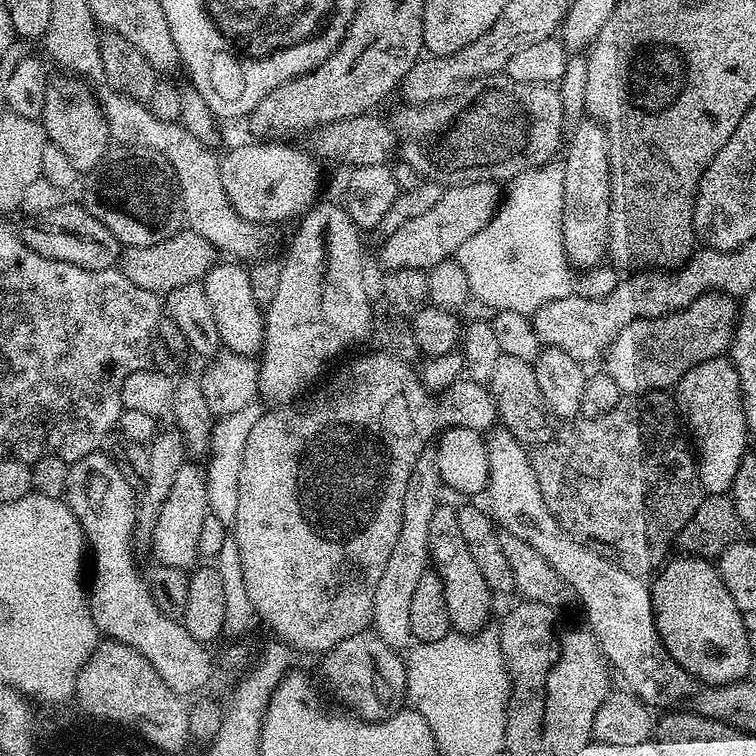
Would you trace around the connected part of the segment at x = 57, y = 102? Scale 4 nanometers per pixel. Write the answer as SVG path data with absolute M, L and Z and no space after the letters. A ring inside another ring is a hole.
M75 74L53 75L46 86L46 106L42 106L40 120L49 144L58 146L77 174L87 174L100 165L110 151L112 135L99 99L92 97L89 81Z

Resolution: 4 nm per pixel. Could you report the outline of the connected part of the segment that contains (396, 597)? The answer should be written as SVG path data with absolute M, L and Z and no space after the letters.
M426 450L420 455L418 462L414 462L414 470L410 470L410 482L406 482L406 498L402 498L402 530L398 530L394 551L391 552L386 567L382 570L382 578L374 589L371 627L382 638L382 642L386 642L386 646L397 650L407 649L413 643L410 601L422 574L430 568L430 518L434 518L434 510L439 501L436 499L440 492L442 493L442 485L436 454L435 451Z

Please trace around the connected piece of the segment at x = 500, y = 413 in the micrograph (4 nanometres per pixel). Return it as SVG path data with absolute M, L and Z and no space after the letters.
M502 354L486 387L492 395L499 423L506 430L510 430L510 434L514 434L520 444L535 450L552 440L554 417L546 406L546 398L542 398L542 390L538 387L538 374L533 364L522 362L522 358L510 358Z

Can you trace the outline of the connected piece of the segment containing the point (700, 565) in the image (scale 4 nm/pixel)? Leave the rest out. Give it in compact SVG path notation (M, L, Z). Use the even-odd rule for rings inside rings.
M680 559L684 560L665 563L655 577L656 584L651 585L652 609L656 611L656 628L664 639L664 647L705 685L735 684L749 675L748 667L754 660L746 642L743 615L734 598L730 598L719 571L709 561Z

